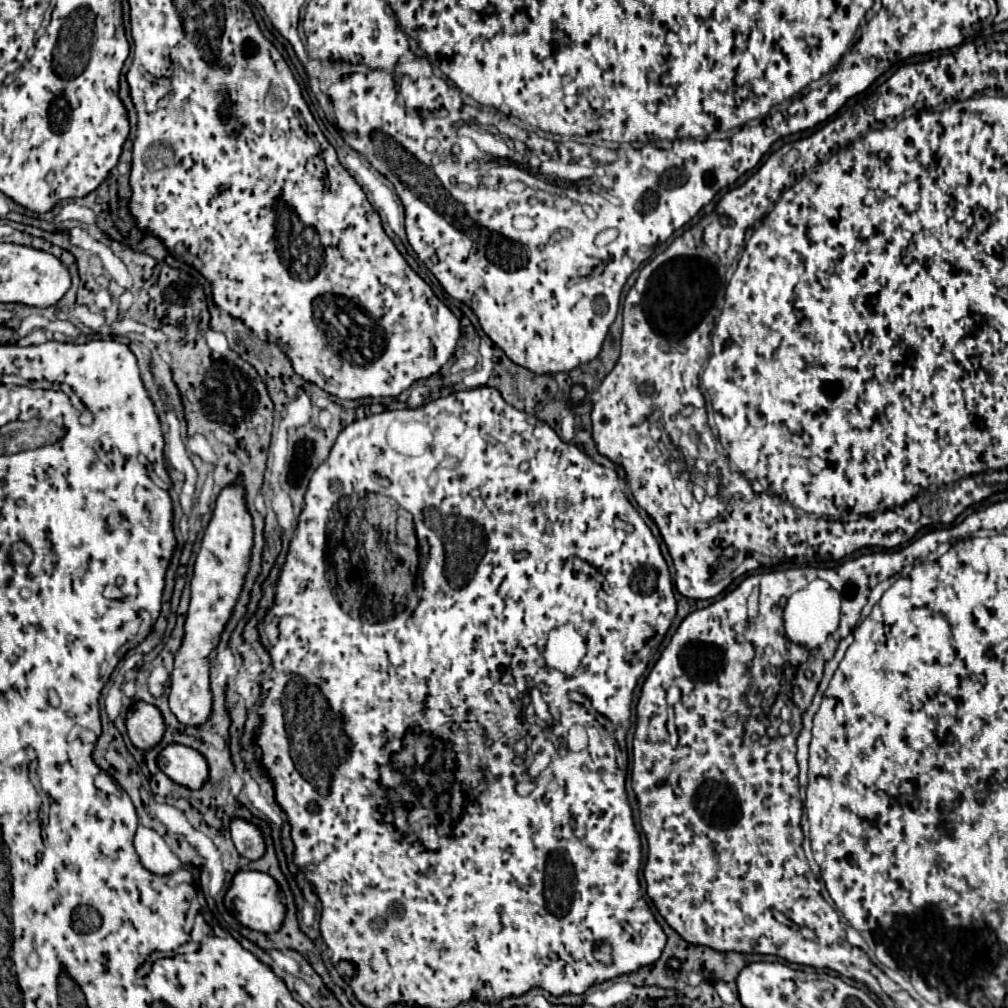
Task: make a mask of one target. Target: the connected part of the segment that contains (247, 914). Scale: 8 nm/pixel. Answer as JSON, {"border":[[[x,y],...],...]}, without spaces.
{"border":[[[238,871],[232,877],[232,883],[226,891],[226,903],[230,903],[236,911],[236,919],[254,931],[262,931],[262,933],[274,933],[278,931],[282,919],[284,919],[284,905],[280,901],[280,893],[278,893],[278,885],[276,881],[260,871]]]}

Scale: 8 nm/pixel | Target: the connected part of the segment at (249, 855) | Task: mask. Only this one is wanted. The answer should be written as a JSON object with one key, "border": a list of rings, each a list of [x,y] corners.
{"border":[[[236,819],[230,825],[230,833],[232,833],[232,841],[234,841],[238,853],[244,859],[254,861],[264,855],[264,841],[262,841],[262,835],[256,825],[242,821],[242,819]]]}

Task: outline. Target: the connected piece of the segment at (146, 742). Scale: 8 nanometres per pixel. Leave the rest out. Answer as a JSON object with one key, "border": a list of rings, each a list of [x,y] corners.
{"border":[[[134,701],[126,713],[126,731],[134,747],[152,749],[164,735],[164,719],[154,705]]]}

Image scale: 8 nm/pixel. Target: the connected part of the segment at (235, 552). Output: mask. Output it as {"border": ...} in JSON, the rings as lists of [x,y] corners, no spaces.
{"border":[[[238,483],[226,487],[214,507],[214,515],[202,539],[194,577],[192,577],[192,601],[184,625],[184,639],[174,663],[170,683],[170,711],[184,725],[200,725],[206,721],[212,705],[210,683],[206,675],[206,657],[218,645],[218,637],[232,613],[232,607],[240,595],[244,573],[248,569],[252,547],[252,517],[244,505],[244,491]]]}

